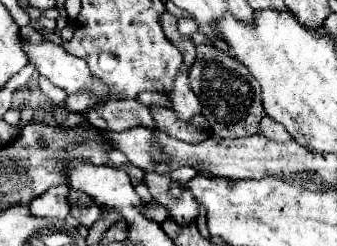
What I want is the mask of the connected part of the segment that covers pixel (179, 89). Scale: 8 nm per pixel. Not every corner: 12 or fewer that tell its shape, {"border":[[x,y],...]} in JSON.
{"border":[[187,70],[177,74],[169,98],[183,122],[201,114],[201,104],[189,86]]}

